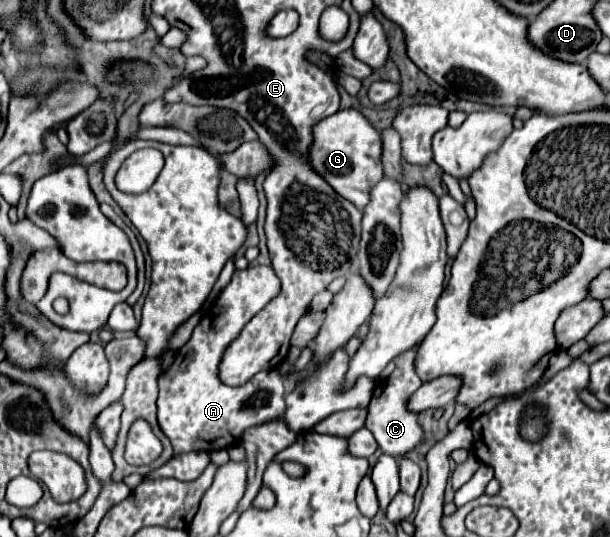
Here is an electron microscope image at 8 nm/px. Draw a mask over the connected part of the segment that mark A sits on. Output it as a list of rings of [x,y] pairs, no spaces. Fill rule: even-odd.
[[[255,265],[235,271],[231,283],[221,291],[213,307],[201,317],[187,345],[175,353],[175,361],[159,377],[157,421],[173,445],[173,455],[225,449],[237,443],[245,429],[283,415],[285,387],[279,371],[259,371],[259,375],[251,377],[247,385],[241,387],[223,385],[217,377],[219,361],[227,345],[279,291],[281,281],[273,267]]]

